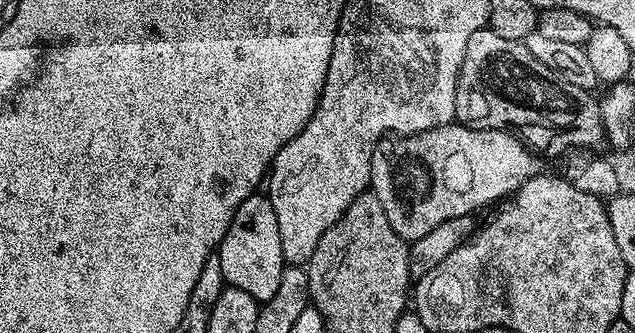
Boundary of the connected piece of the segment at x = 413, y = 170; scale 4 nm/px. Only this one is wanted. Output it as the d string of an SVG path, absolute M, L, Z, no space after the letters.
M453 122L426 132L379 140L372 155L370 188L382 202L392 229L411 242L430 234L442 222L472 216L495 200L511 197L530 177L545 171L543 162L511 132L466 128Z

